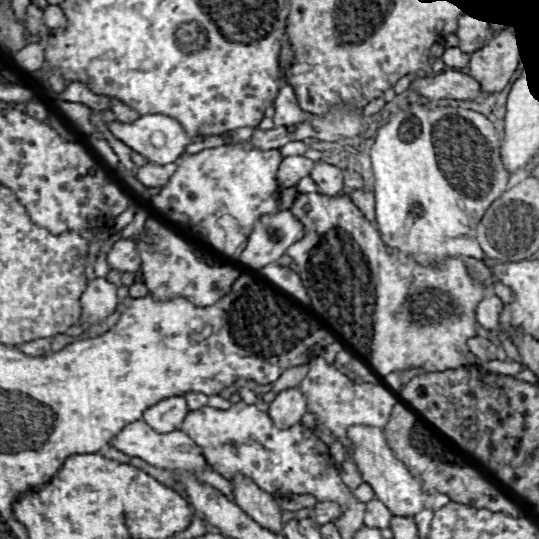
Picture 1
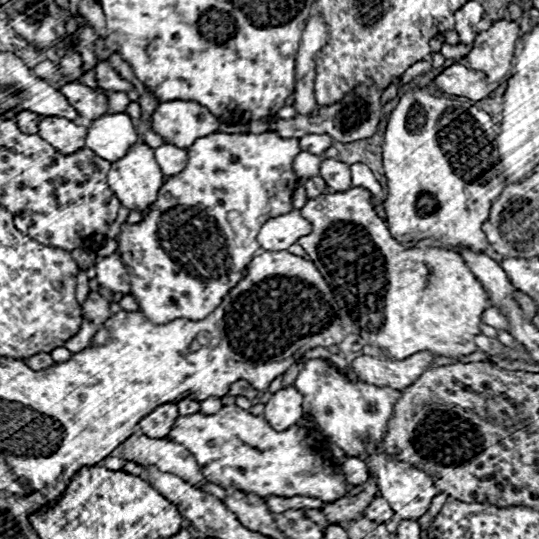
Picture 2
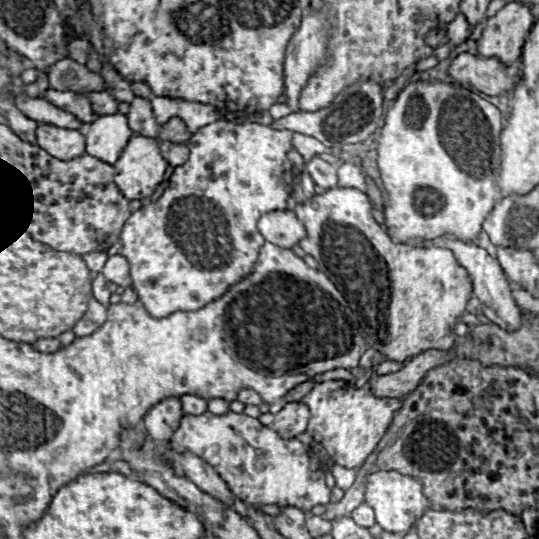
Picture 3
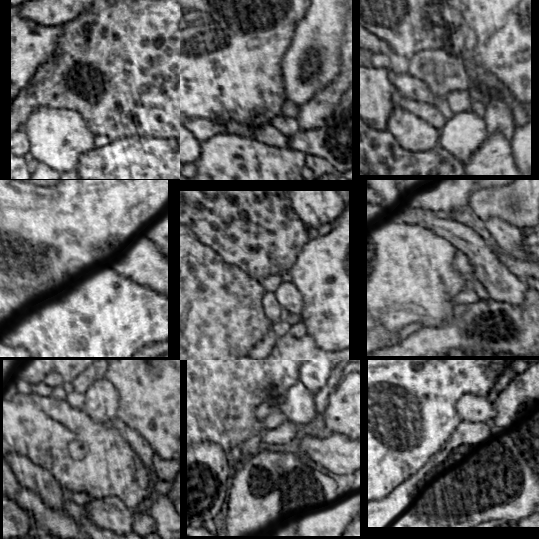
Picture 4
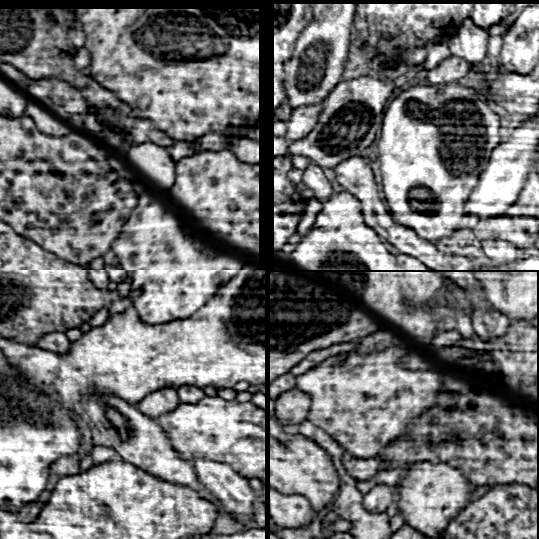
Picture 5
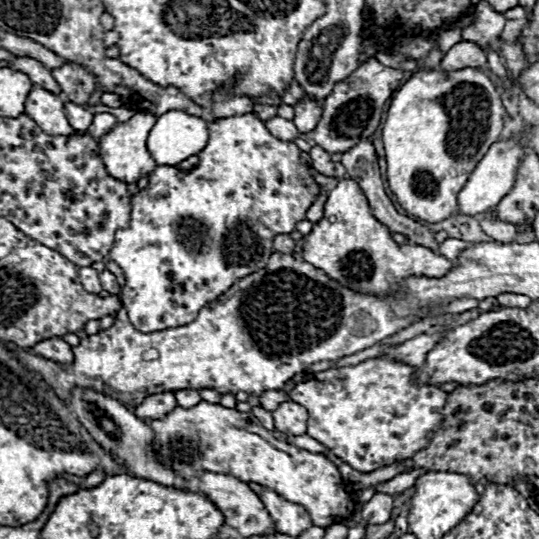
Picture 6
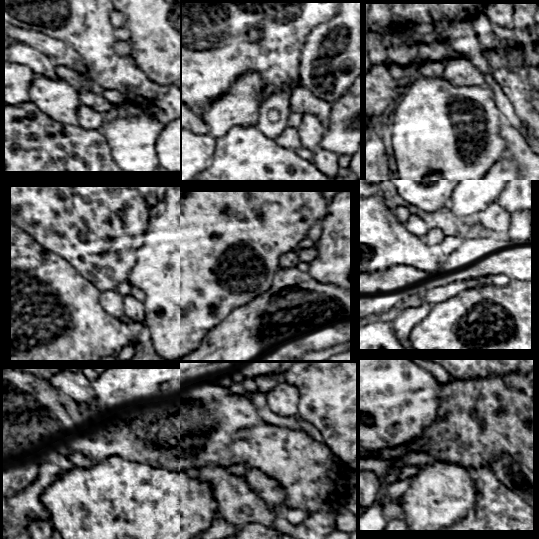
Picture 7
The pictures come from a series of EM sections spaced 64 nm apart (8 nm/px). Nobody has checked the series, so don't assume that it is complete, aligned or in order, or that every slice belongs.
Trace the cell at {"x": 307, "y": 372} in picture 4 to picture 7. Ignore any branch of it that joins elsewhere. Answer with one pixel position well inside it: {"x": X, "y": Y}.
{"x": 499, "y": 9}

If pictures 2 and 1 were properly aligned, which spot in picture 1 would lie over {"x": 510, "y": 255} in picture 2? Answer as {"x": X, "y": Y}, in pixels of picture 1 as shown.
{"x": 499, "y": 255}

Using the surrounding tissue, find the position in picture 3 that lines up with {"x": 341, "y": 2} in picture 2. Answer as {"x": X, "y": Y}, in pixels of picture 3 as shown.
{"x": 332, "y": 13}

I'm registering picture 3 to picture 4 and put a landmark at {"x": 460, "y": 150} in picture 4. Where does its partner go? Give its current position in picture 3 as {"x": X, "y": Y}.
{"x": 106, "y": 149}

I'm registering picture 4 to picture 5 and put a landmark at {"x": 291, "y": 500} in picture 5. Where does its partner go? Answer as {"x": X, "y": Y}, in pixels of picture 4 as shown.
{"x": 107, "y": 503}

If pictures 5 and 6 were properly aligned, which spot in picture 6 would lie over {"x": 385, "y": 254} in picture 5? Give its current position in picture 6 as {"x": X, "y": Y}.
{"x": 389, "y": 243}

